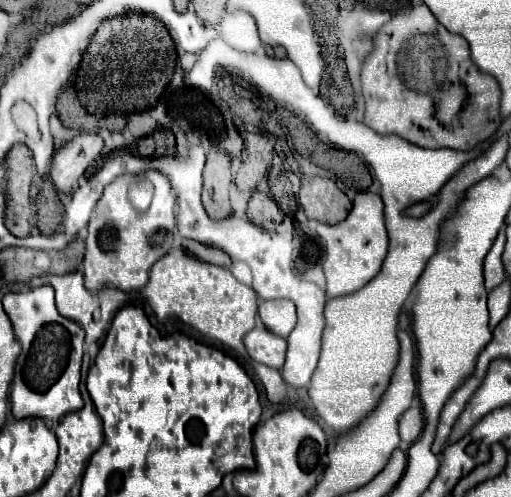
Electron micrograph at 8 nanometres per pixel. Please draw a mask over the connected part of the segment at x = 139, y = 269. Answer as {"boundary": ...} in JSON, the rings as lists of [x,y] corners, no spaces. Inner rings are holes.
{"boundary":[[[149,170],[149,180],[155,186],[155,196],[147,212],[137,214],[129,200],[127,200],[127,182],[125,176],[119,176],[111,182],[101,200],[95,206],[95,212],[89,220],[89,234],[87,234],[87,248],[85,248],[85,262],[83,262],[83,276],[85,288],[99,290],[101,286],[113,286],[125,292],[139,290],[147,284],[151,266],[169,252],[173,244],[173,232],[177,228],[175,220],[175,204],[177,198],[173,196],[173,188],[169,178],[163,172]],[[107,234],[107,238],[103,238]]]}

